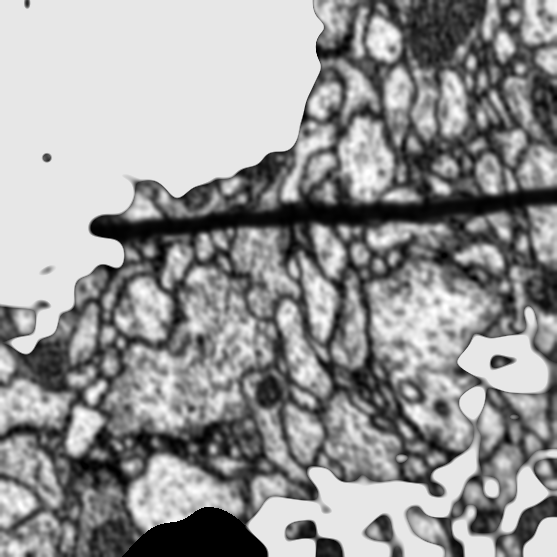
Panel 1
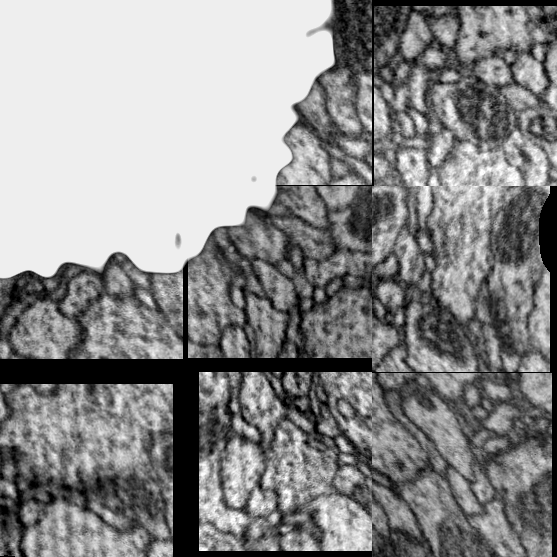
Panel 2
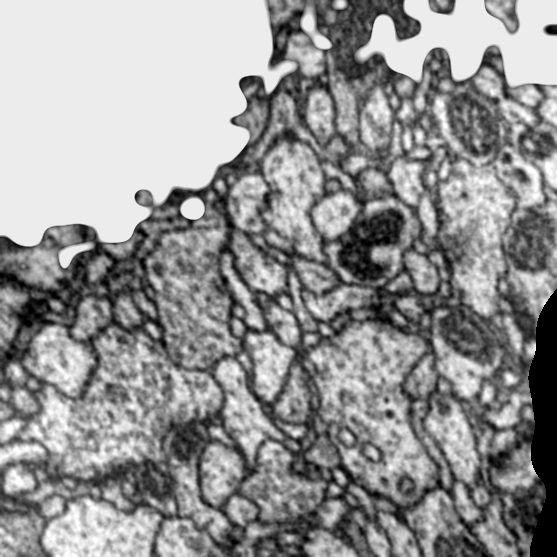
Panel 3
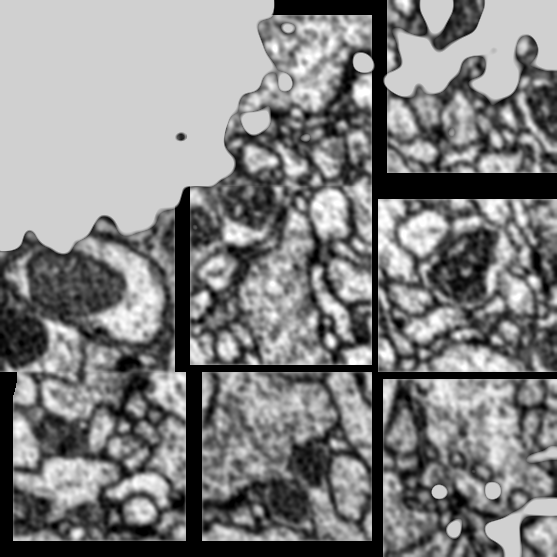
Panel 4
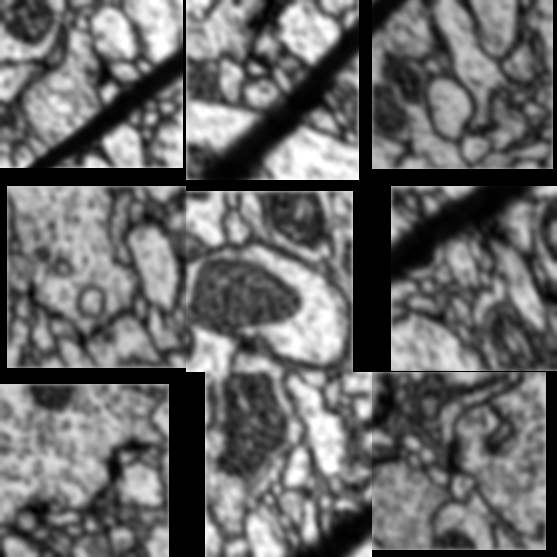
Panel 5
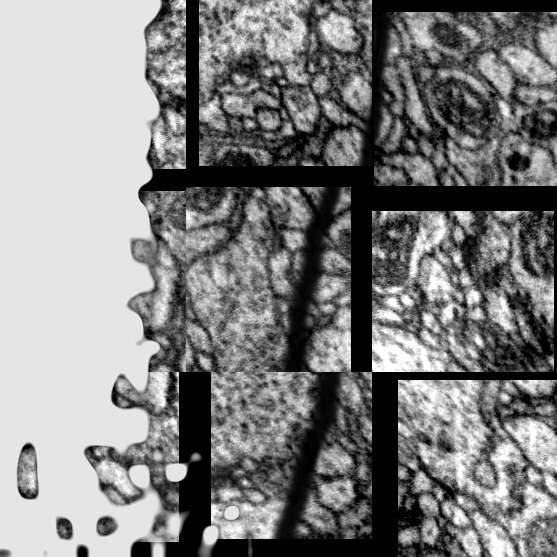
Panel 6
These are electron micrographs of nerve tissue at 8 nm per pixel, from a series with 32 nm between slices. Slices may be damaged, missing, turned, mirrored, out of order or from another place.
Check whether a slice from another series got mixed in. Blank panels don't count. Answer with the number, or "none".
none

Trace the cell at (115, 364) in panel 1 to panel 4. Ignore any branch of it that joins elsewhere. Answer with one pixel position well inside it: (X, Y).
(148, 432)

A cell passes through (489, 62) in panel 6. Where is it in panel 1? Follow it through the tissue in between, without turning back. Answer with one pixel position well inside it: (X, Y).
(554, 60)

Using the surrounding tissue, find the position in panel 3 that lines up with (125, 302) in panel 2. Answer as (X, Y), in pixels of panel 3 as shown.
(130, 329)

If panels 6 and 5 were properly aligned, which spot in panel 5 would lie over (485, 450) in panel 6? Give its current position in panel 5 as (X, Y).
(101, 272)

